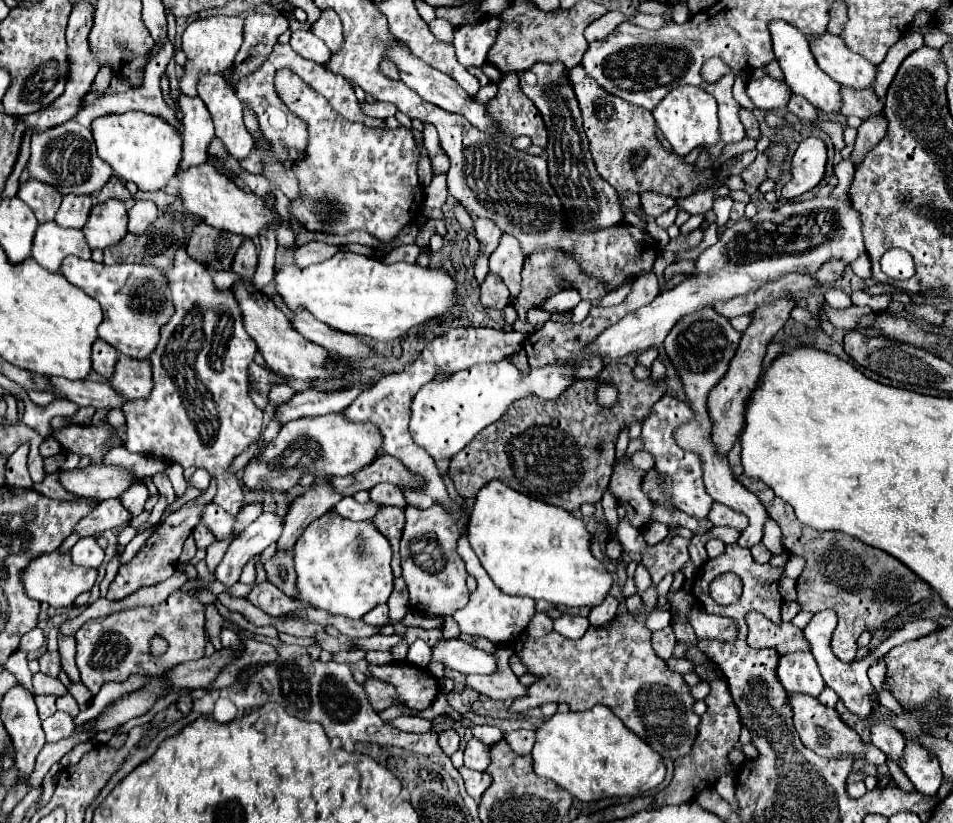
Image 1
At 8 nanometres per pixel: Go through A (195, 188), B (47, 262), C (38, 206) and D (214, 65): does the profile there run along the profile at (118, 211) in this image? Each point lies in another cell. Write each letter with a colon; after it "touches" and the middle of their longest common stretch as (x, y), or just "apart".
A: apart
B: touches (86, 240)
C: apart
D: apart

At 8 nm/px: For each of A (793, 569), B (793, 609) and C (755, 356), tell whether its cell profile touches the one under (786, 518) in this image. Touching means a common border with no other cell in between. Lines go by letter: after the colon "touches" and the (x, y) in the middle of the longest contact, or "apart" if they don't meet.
A: touches (804, 564)
B: touches (799, 605)
C: touches (731, 449)

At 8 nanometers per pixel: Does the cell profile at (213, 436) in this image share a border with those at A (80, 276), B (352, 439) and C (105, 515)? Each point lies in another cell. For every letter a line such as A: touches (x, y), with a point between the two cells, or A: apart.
A: touches (168, 318)
B: touches (241, 483)
C: apart

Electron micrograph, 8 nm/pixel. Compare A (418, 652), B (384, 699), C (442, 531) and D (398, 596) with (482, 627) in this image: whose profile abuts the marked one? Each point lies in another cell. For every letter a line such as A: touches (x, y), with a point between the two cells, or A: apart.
A: apart
B: apart
C: touches (459, 555)
D: apart

